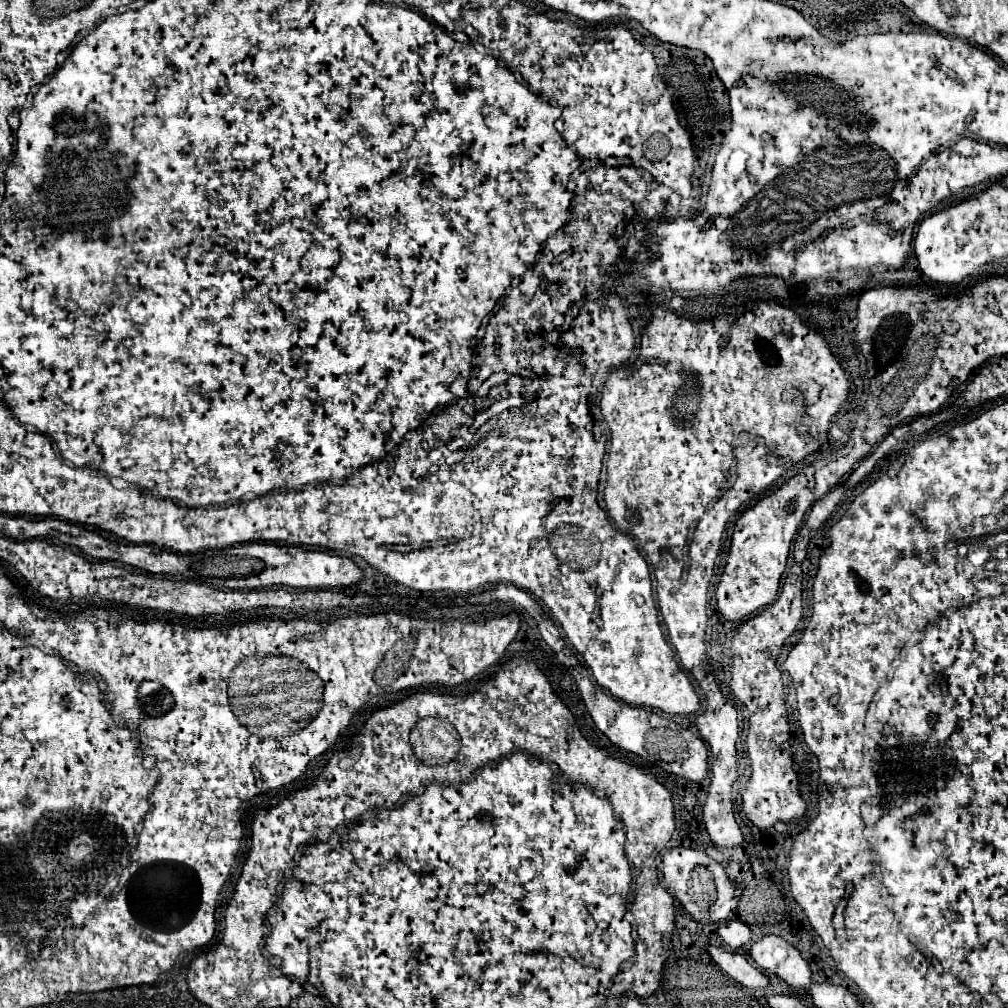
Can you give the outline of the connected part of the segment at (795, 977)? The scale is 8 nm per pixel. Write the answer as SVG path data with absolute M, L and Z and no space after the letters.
M777 935L755 939L749 947L749 955L765 973L775 973L791 987L811 985L811 971L807 961L791 943Z

